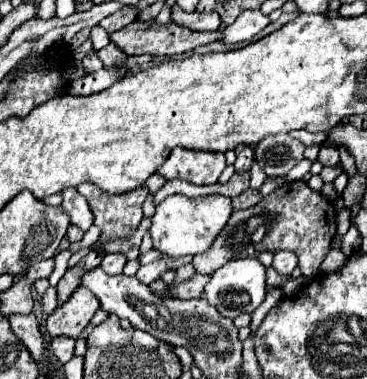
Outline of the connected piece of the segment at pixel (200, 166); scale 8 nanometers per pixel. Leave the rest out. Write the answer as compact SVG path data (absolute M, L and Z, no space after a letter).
M171 151L167 163L157 169L157 175L171 179L185 179L193 185L215 185L221 171L225 169L225 155L215 155L211 151Z

